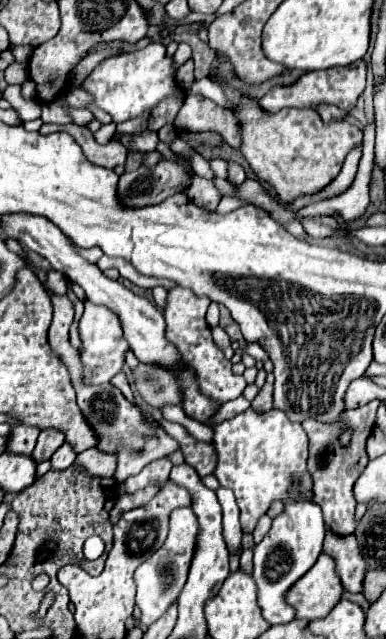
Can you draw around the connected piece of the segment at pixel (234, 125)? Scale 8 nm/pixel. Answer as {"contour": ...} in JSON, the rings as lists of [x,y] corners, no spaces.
{"contour":[[[187,94],[175,121],[175,126],[184,126],[197,132],[211,131],[221,134],[233,148],[241,148],[241,124],[234,114],[199,94]]]}

